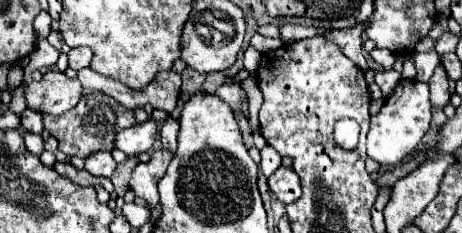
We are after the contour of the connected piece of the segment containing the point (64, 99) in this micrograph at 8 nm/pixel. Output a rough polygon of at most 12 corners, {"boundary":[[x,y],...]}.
{"boundary":[[44,73],[26,87],[36,113],[62,115],[82,97],[78,79]]}

